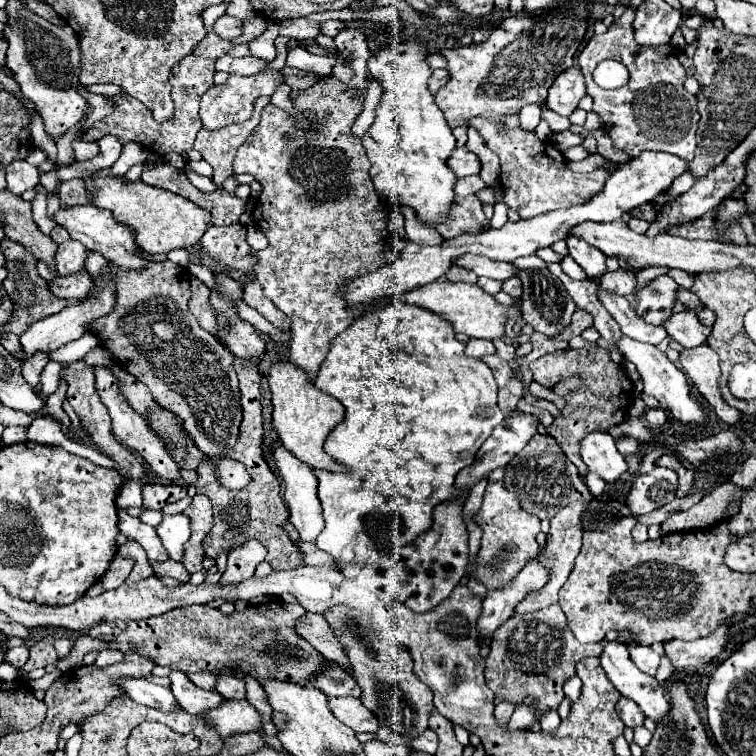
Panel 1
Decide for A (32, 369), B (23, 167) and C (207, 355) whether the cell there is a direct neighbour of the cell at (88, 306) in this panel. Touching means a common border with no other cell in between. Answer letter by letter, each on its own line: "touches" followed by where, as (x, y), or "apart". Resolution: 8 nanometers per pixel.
A: touches (34, 355)
B: apart
C: touches (111, 308)

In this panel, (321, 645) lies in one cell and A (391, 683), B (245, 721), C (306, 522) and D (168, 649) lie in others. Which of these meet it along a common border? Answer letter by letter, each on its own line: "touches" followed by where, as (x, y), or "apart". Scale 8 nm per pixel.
A: touches (337, 639)
B: apart
C: apart
D: touches (307, 640)

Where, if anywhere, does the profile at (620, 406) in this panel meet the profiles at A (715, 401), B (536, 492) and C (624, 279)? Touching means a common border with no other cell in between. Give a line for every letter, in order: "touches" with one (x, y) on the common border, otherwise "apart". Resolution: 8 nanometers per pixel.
A: apart
B: touches (563, 452)
C: apart

